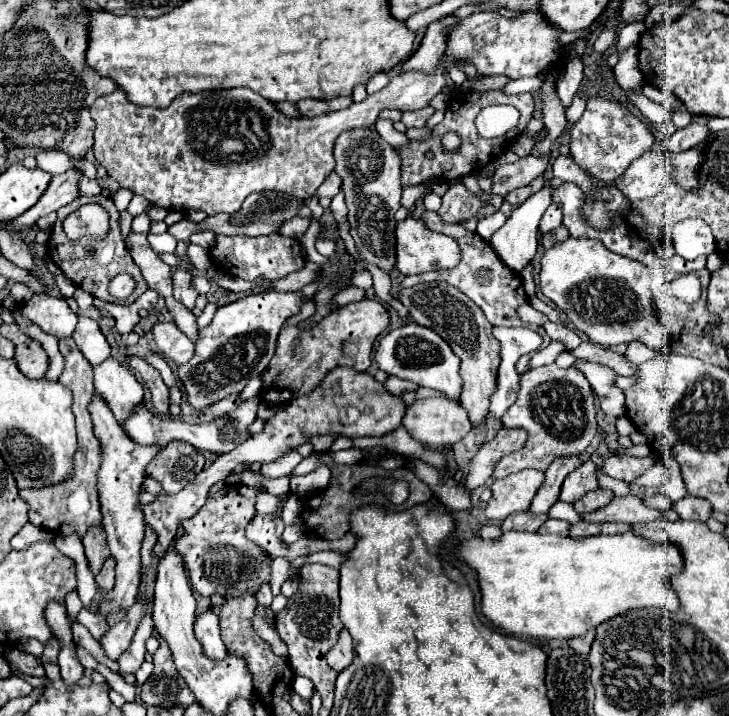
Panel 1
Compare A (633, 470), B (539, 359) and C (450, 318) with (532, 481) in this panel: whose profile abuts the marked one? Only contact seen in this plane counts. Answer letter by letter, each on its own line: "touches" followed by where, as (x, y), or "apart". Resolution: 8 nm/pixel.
A: apart
B: apart
C: apart

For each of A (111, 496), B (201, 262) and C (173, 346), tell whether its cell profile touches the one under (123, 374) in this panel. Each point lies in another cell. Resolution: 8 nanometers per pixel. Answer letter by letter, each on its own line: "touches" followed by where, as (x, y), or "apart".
A: touches (108, 410)
B: apart
C: apart

